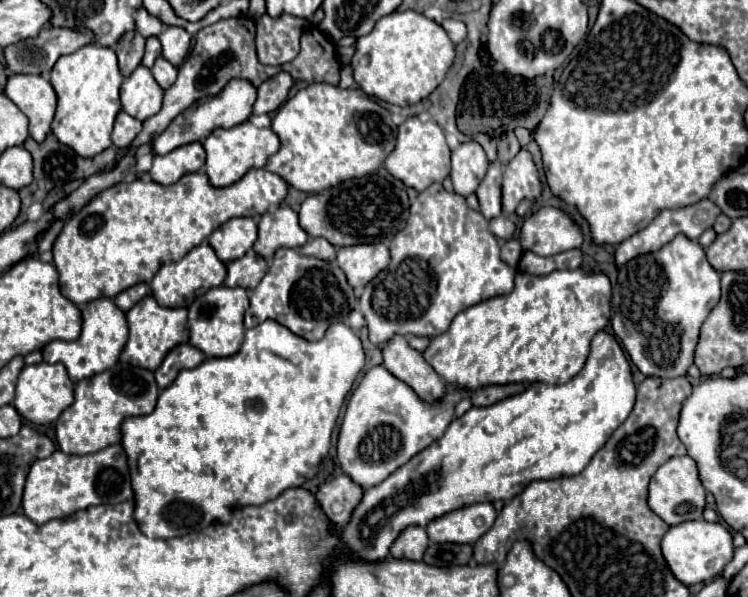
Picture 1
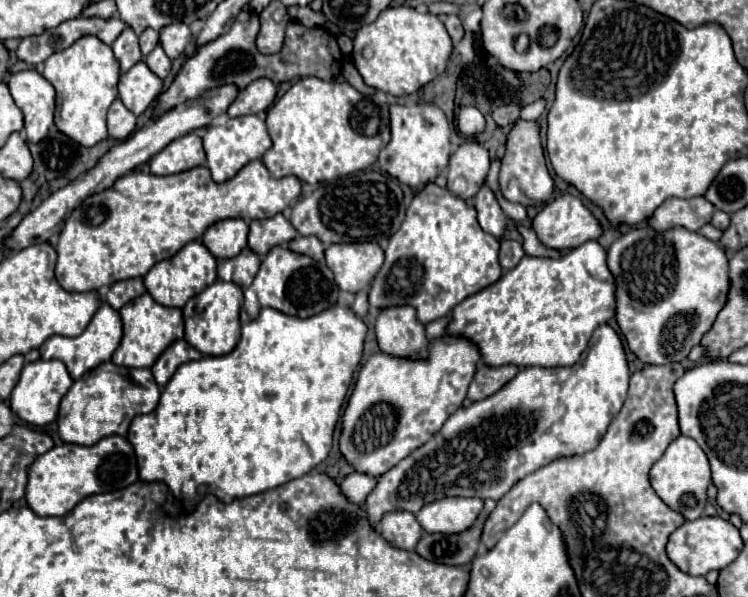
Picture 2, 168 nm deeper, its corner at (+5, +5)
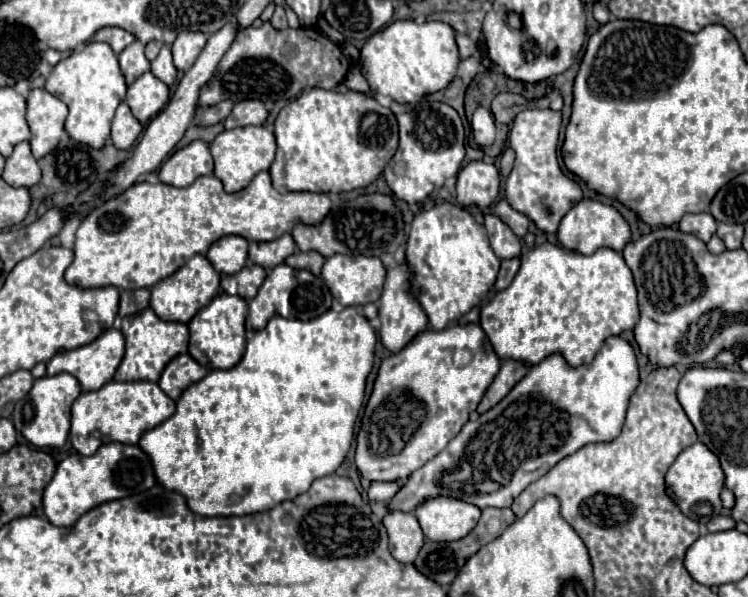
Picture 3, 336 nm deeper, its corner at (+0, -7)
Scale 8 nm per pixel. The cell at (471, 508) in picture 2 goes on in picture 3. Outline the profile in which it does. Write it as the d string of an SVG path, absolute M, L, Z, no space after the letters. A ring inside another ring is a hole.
M435 496L415 508L415 516L429 540L453 542L465 538L479 522L481 510L465 500Z

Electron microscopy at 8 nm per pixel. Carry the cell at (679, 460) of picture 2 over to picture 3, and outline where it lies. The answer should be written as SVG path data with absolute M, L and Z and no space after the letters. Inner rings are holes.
M695 442L693 446L685 448L671 464L665 480L667 480L667 490L677 502L677 506L683 510L685 516L695 520L697 524L705 526L711 518L721 514L723 510L721 490L725 486L725 474L719 458L703 442Z

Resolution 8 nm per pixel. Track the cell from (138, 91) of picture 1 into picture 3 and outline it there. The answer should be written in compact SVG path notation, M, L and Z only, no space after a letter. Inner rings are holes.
M145 72L127 88L125 102L129 104L133 116L137 116L137 120L145 126L169 102L169 88L151 72Z

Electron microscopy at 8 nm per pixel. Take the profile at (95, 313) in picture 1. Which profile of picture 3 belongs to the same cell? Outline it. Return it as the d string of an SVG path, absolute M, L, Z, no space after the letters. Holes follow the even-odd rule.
M111 328L111 330L103 332L97 340L93 340L87 346L55 354L47 362L47 374L55 376L55 374L61 374L61 372L67 372L67 374L73 374L79 380L79 384L81 384L81 388L85 392L97 390L97 388L101 388L103 384L107 384L113 378L123 354L125 354L125 338L121 336L121 332L117 328Z

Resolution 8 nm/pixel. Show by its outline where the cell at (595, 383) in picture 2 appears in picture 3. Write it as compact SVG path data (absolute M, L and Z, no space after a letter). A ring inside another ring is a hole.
M611 336L611 338L609 338L609 346L603 344L603 348L597 352L597 356L593 358L591 364L583 364L583 366L577 366L577 368L569 366L561 354L551 354L551 356L547 356L543 362L531 366L529 372L513 386L513 390L511 390L497 406L493 406L489 412L481 414L479 420L467 422L467 424L461 428L461 432L449 442L449 446L447 446L441 454L437 454L433 460L429 460L429 462L427 462L425 466L421 466L417 472L413 472L411 478L407 478L407 484L405 484L405 486L395 494L395 498L389 502L389 508L391 508L391 510L403 510L403 512L409 510L409 512L411 512L411 510L415 510L415 506L417 506L421 500L425 500L425 496L439 496L439 494L441 494L441 496L457 496L457 498L461 498L461 500L465 500L465 502L471 502L471 504L475 504L475 506L479 506L479 508L487 508L487 506L509 508L511 502L513 502L531 482L535 482L537 478L541 478L543 474L547 474L547 472L549 472L559 460L563 460L565 456L577 452L579 448L583 448L585 444L591 444L591 442L609 442L609 440L615 440L615 438L621 434L621 426L623 426L623 422L625 422L627 404L629 404L629 398L631 398L631 394L635 392L637 384L639 384L637 356L635 356L633 346L631 346L627 340L623 340L621 336Z

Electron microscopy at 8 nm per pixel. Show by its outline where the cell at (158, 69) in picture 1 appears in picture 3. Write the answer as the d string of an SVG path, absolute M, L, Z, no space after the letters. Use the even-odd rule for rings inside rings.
M163 46L159 56L151 62L151 72L163 80L165 84L173 84L177 80L177 68L173 64L173 58L171 58L171 46Z

